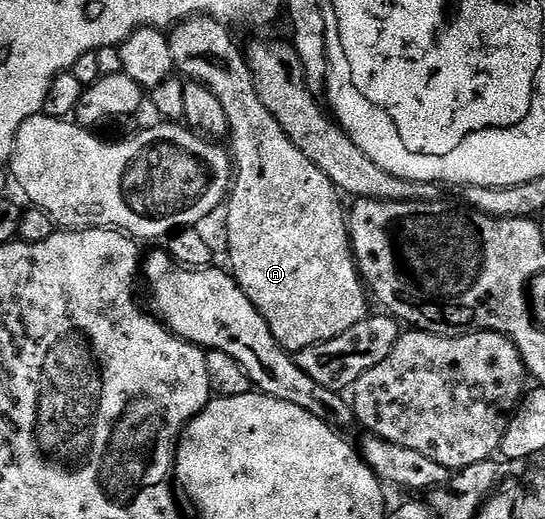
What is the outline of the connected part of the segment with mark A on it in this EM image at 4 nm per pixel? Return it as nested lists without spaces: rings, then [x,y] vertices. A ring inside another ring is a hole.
[[[192,16],[189,20],[182,20],[180,24],[176,25],[168,33],[171,58],[173,59],[174,69],[178,73],[182,72],[180,75],[186,81],[202,84],[207,90],[211,90],[213,97],[223,106],[225,117],[229,123],[227,140],[228,143],[233,143],[231,160],[235,165],[235,179],[232,181],[227,197],[229,217],[225,220],[225,232],[229,235],[230,265],[228,264],[228,267],[231,269],[233,279],[237,281],[237,285],[243,290],[243,294],[247,294],[247,298],[251,298],[255,310],[259,310],[259,314],[263,314],[263,318],[267,322],[273,337],[281,343],[282,348],[286,352],[296,354],[302,352],[307,346],[315,346],[319,342],[327,342],[331,338],[339,338],[339,334],[351,330],[351,326],[355,326],[360,320],[364,320],[367,315],[367,309],[365,309],[367,289],[362,281],[360,272],[357,271],[357,261],[353,255],[349,238],[347,212],[346,209],[341,209],[342,193],[338,192],[336,186],[329,181],[327,174],[323,174],[323,170],[319,170],[319,166],[315,166],[315,162],[311,162],[311,158],[305,157],[300,152],[299,146],[295,146],[295,142],[291,142],[291,138],[287,138],[287,134],[283,134],[283,126],[279,126],[279,122],[275,122],[275,118],[271,118],[271,110],[267,110],[267,106],[263,106],[263,102],[259,102],[259,94],[255,90],[255,82],[253,81],[249,64],[245,61],[239,44],[237,48],[236,42],[233,41],[233,36],[229,32],[232,31],[226,25],[219,20],[212,20],[209,16]]]

